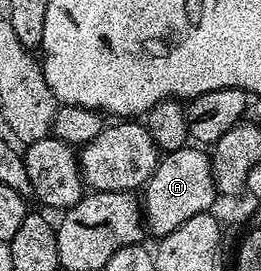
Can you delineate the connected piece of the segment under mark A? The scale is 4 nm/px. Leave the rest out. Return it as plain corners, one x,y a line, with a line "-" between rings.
188,146
166,153
157,163
157,168
146,182
141,196
148,233
155,235
155,238
168,236
194,215
212,211
218,195
211,157
204,149

